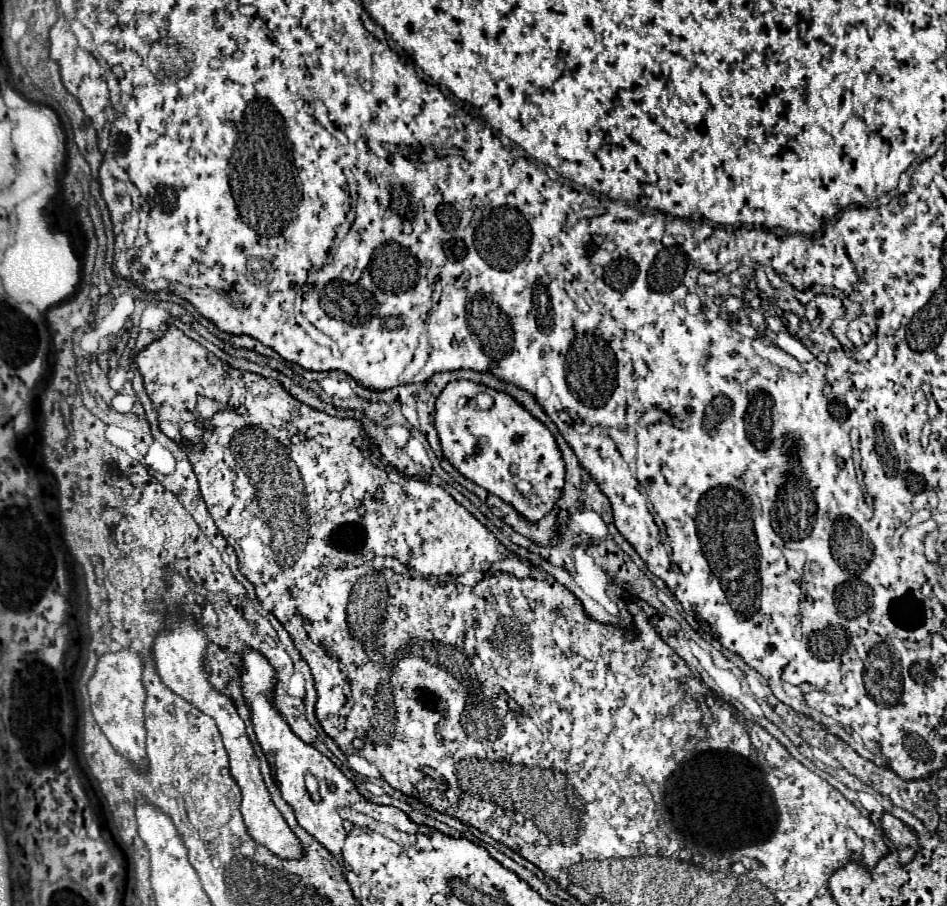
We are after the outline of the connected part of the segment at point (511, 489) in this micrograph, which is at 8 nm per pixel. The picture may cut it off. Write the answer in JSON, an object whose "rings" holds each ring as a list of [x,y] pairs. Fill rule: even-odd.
{"rings":[[[458,380],[450,382],[438,396],[436,430],[442,452],[462,476],[501,498],[528,522],[538,522],[546,516],[562,496],[564,462],[550,430],[526,412],[512,396],[492,388]],[[462,398],[494,398],[492,410],[476,410],[474,404],[460,404]]]}

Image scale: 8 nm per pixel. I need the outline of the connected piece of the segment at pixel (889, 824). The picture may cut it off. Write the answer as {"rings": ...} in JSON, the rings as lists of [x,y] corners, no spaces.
{"rings":[[[888,812],[882,816],[880,826],[882,826],[882,832],[886,834],[886,838],[896,846],[900,864],[902,866],[908,864],[910,858],[914,858],[914,850],[918,850],[918,844],[914,842],[914,832]]]}

